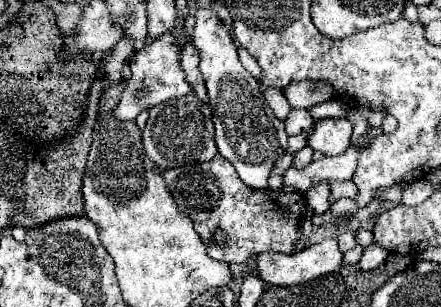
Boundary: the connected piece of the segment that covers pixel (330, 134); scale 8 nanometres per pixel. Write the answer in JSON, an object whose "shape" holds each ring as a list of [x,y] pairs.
{"shape":[[[325,118],[309,134],[309,146],[325,156],[341,156],[351,144],[353,126],[347,118]]]}

